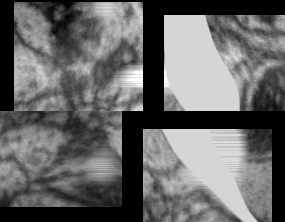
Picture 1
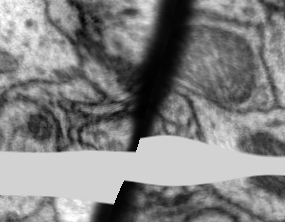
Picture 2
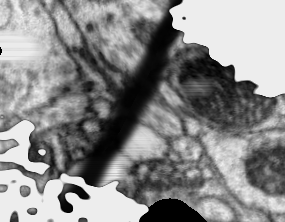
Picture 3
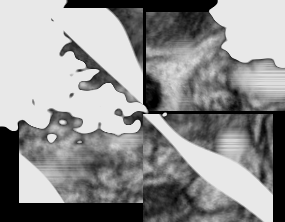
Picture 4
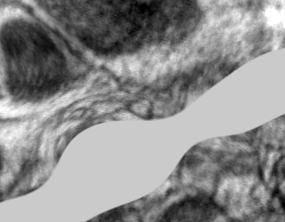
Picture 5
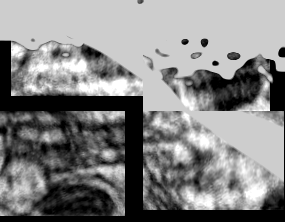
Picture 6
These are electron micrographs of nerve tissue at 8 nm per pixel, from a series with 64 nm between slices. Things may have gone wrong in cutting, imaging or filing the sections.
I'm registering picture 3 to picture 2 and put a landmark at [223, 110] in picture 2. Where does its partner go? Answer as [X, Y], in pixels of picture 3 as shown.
[242, 135]

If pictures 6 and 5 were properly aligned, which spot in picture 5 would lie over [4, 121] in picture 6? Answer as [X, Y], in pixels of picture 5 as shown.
[266, 140]

